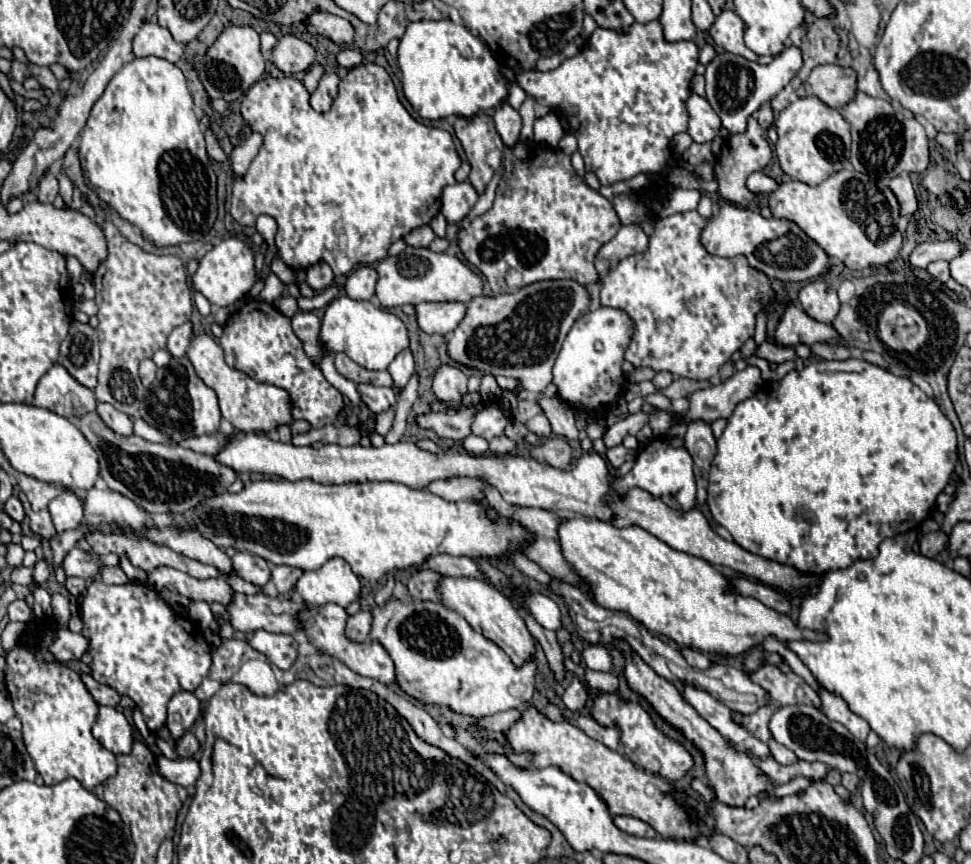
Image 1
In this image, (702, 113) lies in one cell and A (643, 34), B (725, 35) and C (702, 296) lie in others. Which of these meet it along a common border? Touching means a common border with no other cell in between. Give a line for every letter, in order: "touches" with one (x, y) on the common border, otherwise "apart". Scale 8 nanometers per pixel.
A: touches (687, 111)
B: apart
C: apart

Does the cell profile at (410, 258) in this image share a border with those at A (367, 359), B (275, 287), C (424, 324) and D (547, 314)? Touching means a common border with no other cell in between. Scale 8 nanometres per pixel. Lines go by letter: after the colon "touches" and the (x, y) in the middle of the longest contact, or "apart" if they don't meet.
A: touches (381, 305)
B: apart
C: touches (441, 301)
D: touches (476, 296)

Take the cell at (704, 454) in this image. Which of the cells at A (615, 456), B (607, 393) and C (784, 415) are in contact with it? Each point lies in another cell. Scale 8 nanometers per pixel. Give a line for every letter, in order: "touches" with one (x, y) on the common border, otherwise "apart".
A: apart
B: apart
C: touches (709, 470)

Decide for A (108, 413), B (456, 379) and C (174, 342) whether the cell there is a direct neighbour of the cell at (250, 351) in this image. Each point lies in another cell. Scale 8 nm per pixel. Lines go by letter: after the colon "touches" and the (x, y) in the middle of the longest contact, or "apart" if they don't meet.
A: apart
B: apart
C: apart

